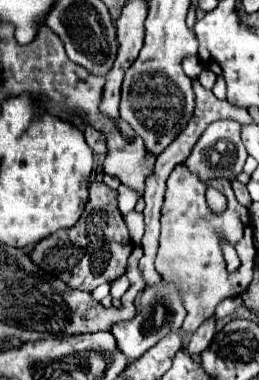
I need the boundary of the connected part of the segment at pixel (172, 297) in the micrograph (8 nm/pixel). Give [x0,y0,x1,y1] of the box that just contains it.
[109,280,185,360]

